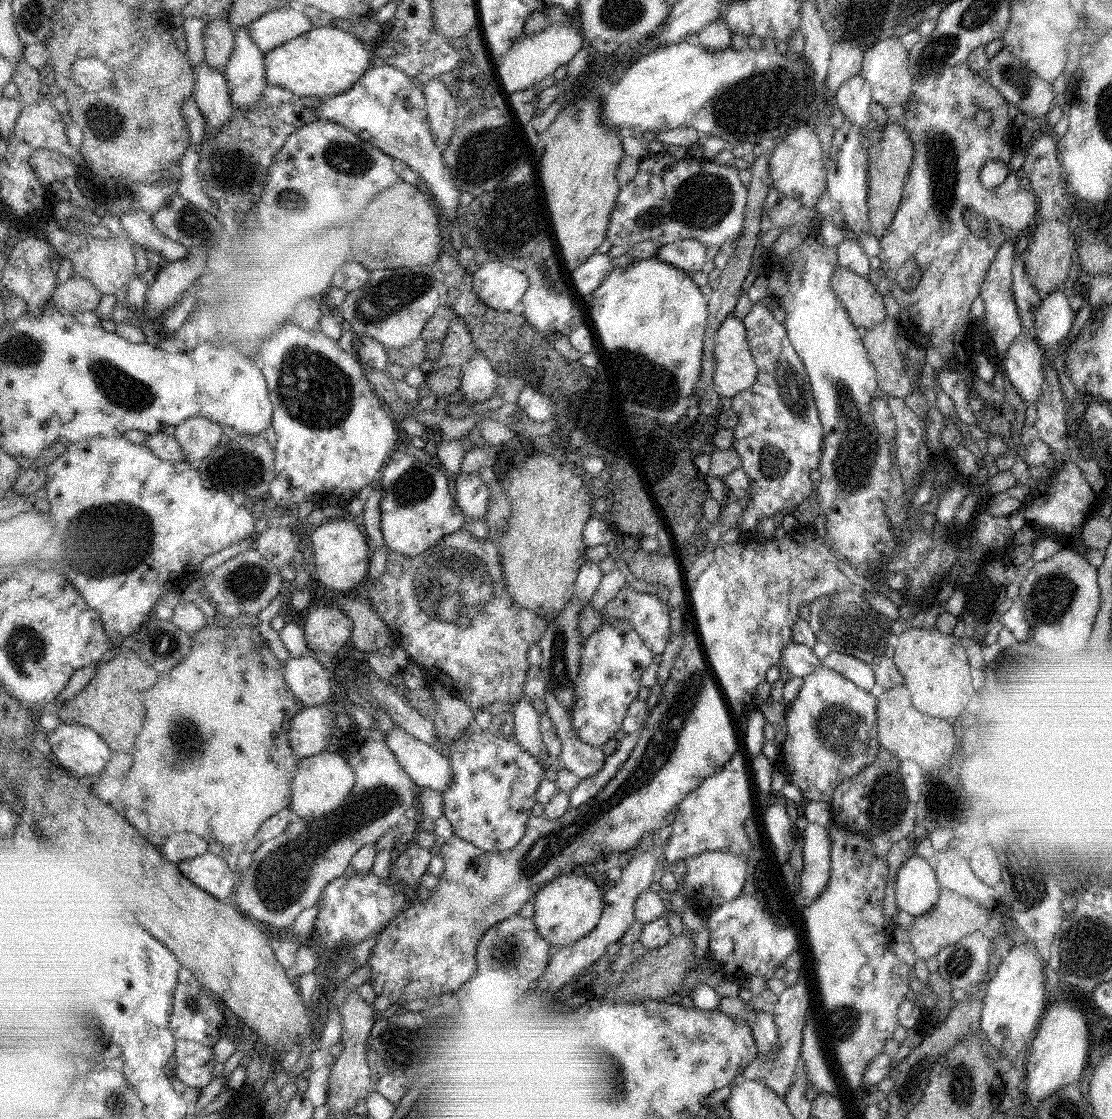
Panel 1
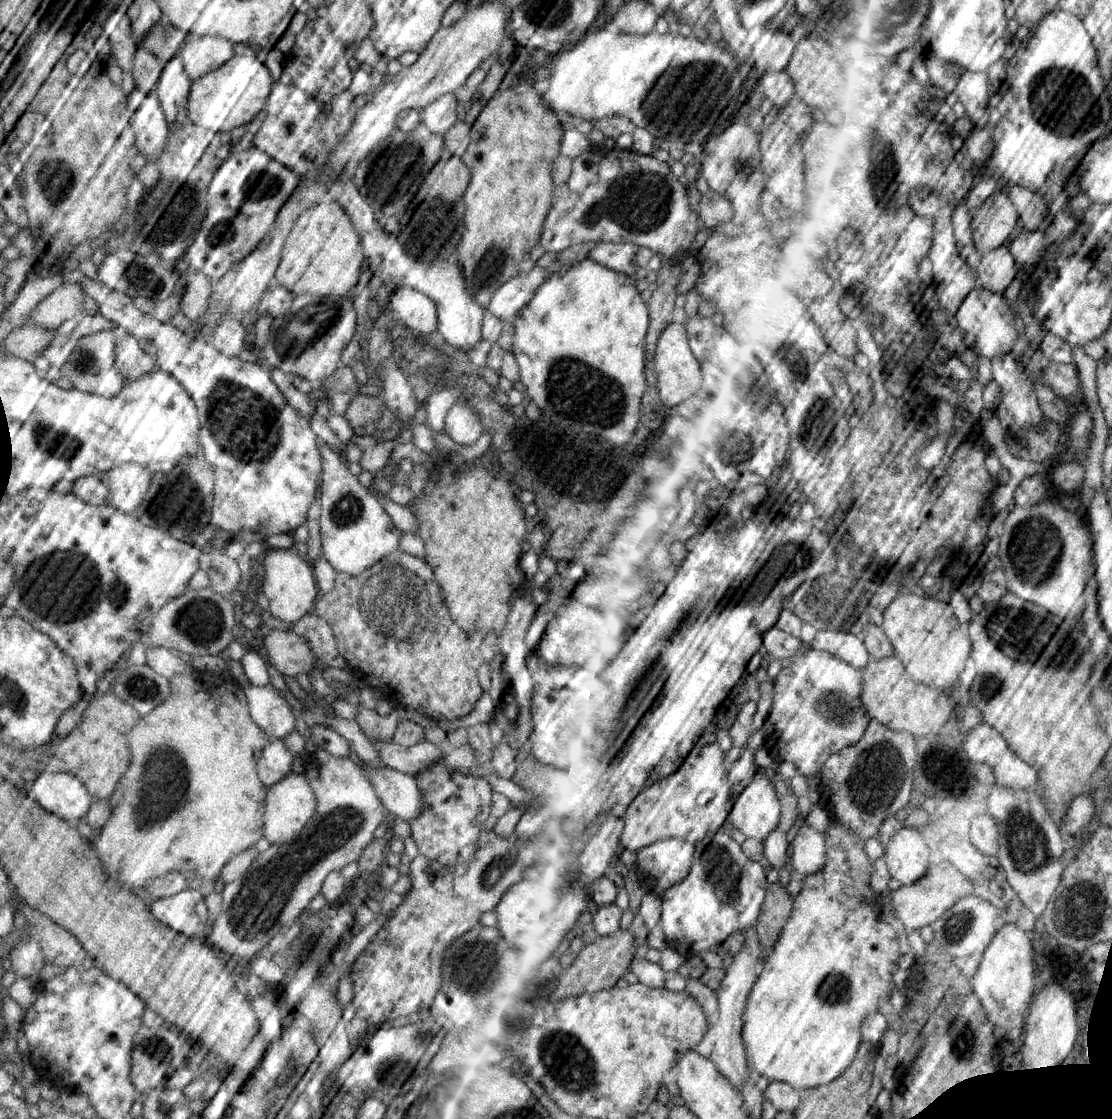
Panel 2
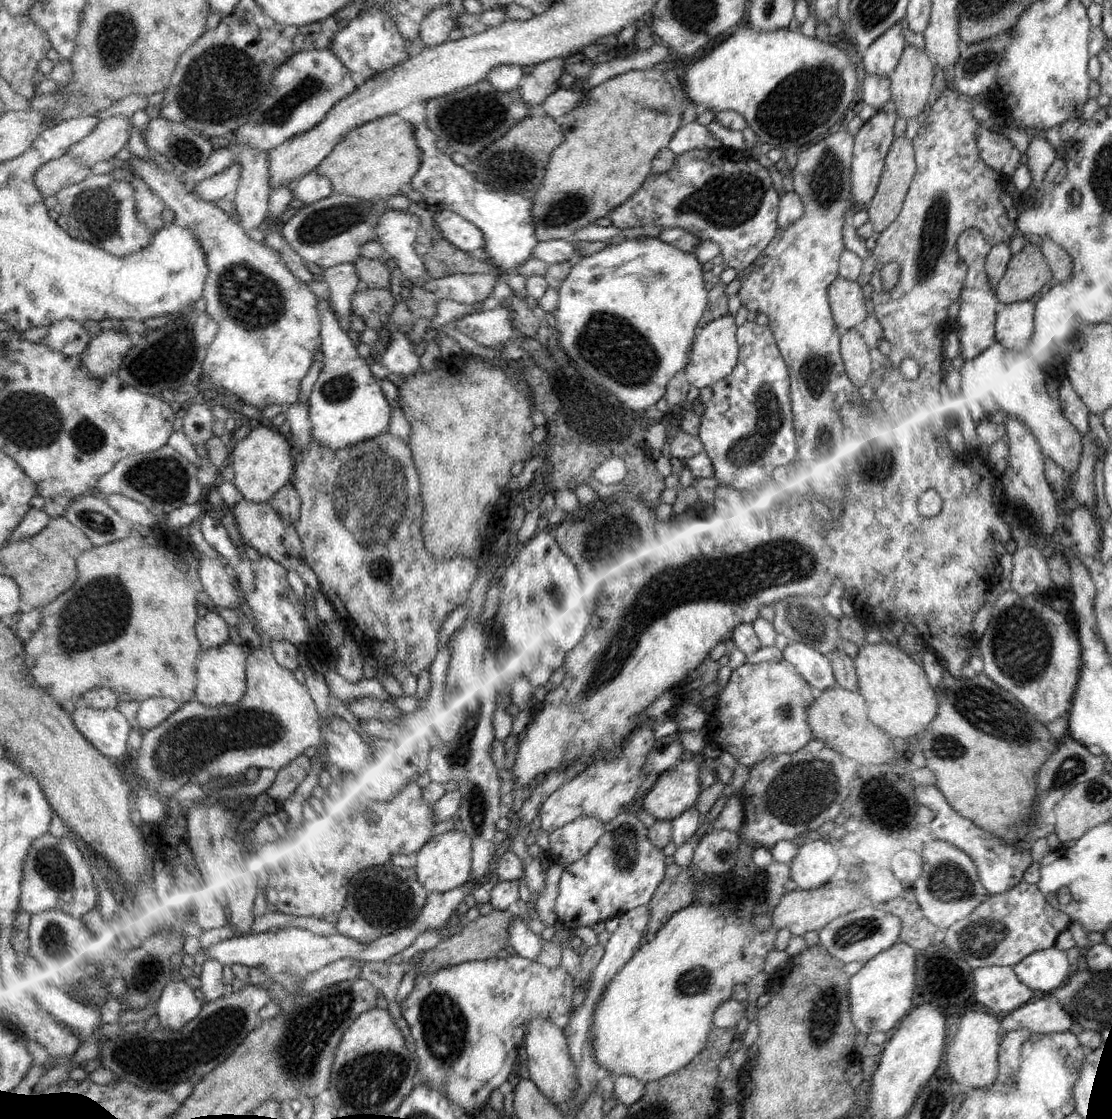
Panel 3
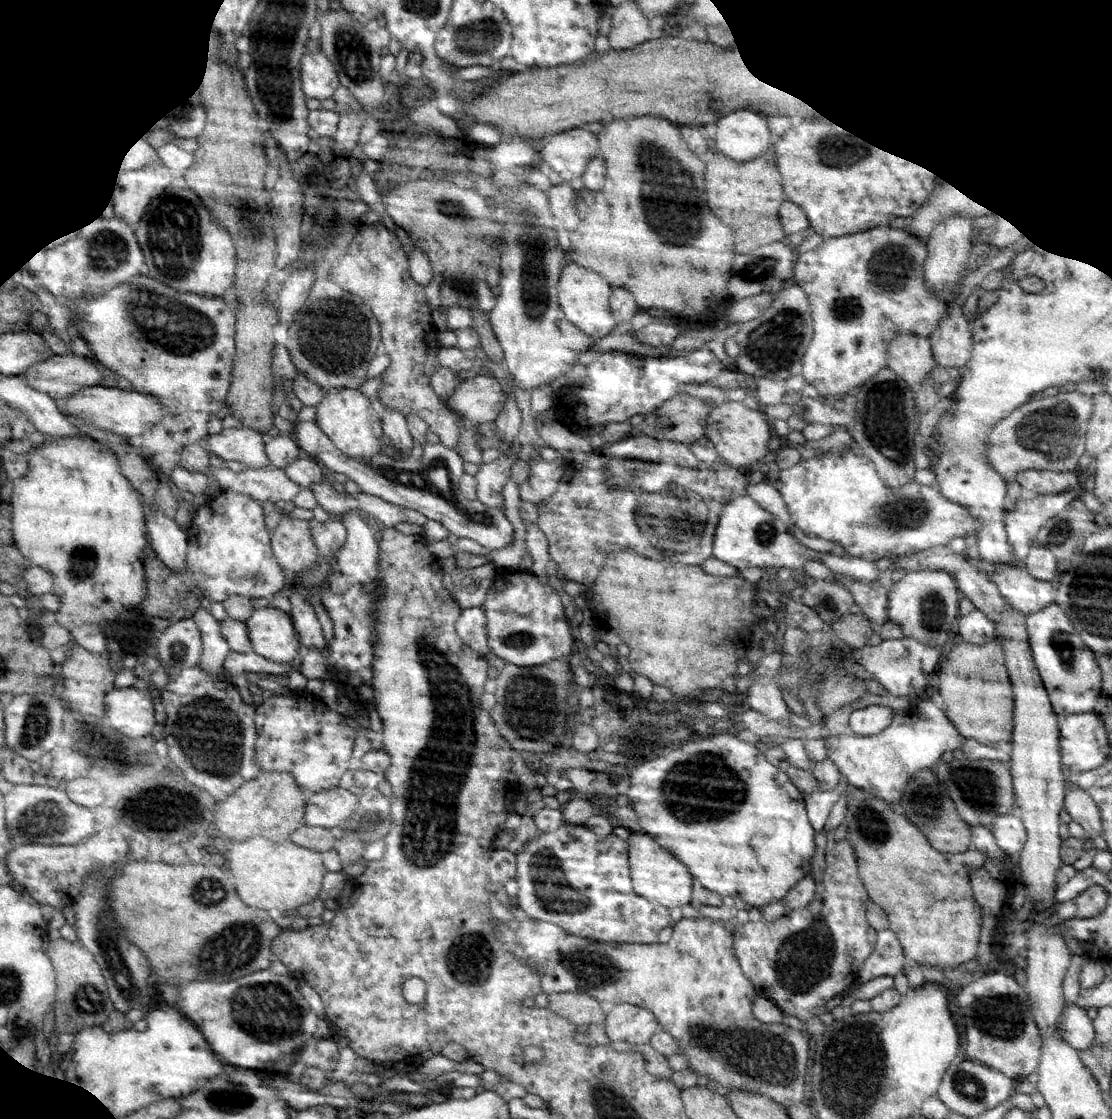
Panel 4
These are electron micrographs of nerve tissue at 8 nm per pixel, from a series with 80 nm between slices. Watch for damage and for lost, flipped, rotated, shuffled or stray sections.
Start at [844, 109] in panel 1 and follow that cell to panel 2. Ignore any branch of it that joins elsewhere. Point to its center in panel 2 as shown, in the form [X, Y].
[778, 88]

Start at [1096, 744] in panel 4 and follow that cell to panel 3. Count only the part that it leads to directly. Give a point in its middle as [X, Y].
[372, 44]

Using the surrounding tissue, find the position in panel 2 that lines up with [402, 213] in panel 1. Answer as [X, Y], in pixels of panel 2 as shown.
[319, 236]

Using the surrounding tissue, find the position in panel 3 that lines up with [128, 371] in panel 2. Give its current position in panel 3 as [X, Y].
[143, 230]

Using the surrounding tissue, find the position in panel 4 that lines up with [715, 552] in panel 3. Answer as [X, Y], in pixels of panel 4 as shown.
[463, 771]

